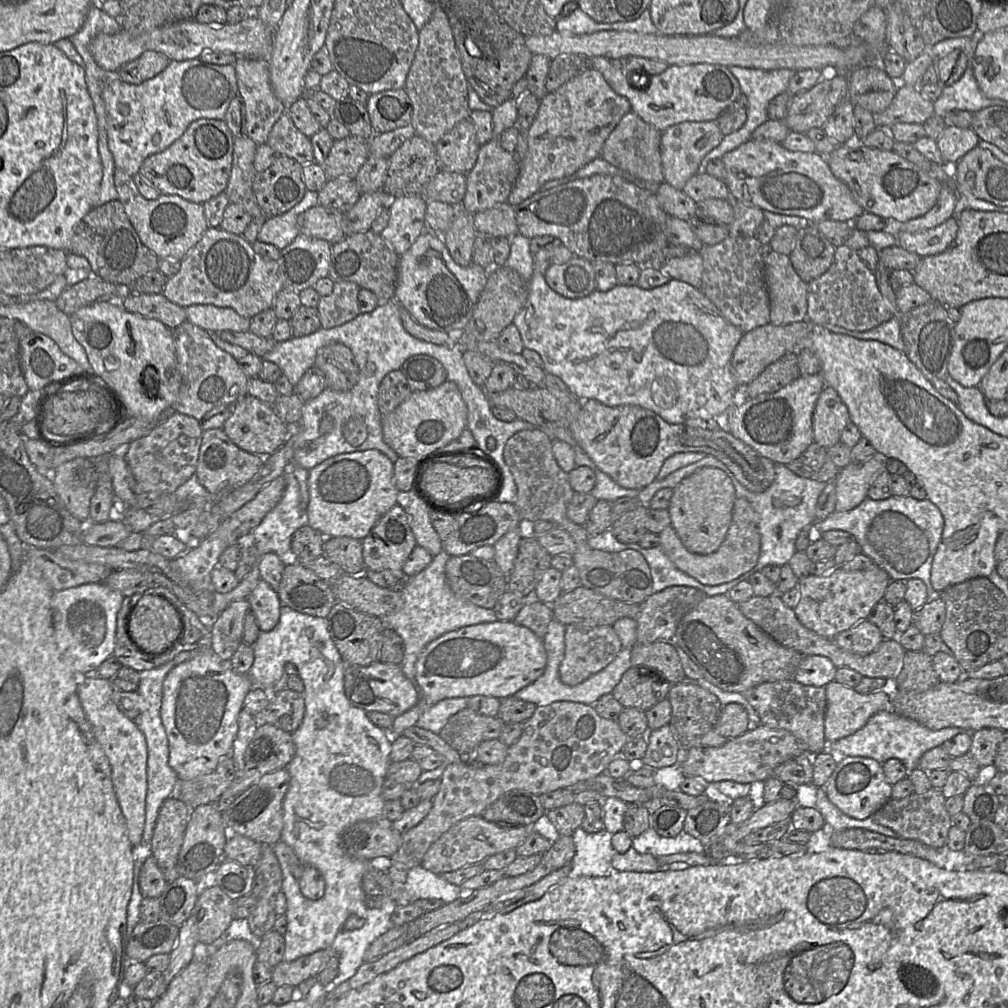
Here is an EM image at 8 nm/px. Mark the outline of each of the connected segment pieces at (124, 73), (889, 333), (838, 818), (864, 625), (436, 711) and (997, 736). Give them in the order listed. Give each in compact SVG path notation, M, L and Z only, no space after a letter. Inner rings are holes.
M145 51L137 59L123 64L117 72L123 82L141 84L162 72L170 61L163 53Z
M898 315L868 331L851 331L840 326L824 325L823 328L836 333L844 334L861 340L877 340L897 350L905 351L901 334L901 322Z
M824 788L818 789L815 808L822 814L825 823L830 824L835 831L863 828L884 836L900 838L892 829L875 822L871 817L867 819L855 819L846 815L828 799Z
M867 619L838 633L833 642L853 654L865 655L874 651L884 640L881 631Z
M446 698L425 707L416 726L438 734L452 715L467 707L468 700L469 698Z
M982 728L971 733L972 743L969 754L983 766L994 766L999 744L1006 738L998 728Z

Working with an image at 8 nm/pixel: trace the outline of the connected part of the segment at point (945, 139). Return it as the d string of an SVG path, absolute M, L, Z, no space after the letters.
M947 125L936 143L945 165L953 166L967 152L977 147L979 140L971 128Z

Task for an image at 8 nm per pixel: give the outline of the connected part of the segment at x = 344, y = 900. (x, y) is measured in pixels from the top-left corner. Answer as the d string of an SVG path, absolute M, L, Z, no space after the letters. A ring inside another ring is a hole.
M282 606L278 624L270 631L260 631L257 640L252 644L252 648L254 651L254 662L250 671L247 673L251 680L252 687L260 688L270 692L274 685L285 675L284 666L286 663L293 663L296 666L298 670L298 676L302 679L304 684L304 691L302 695L305 702L305 714L301 725L291 733L292 740L295 745L295 754L292 760L285 767L289 773L290 781L283 800L283 828L281 831L280 840L292 848L295 855L304 866L312 866L320 872L325 882L325 892L324 895L318 900L309 900L305 898L300 892L298 880L292 876L290 871L285 871L285 876L283 877L283 870L281 869L281 891L284 893L286 898L285 917L287 920L287 929L283 936L285 941L283 961L291 962L302 956L307 956L319 950L330 948L337 933L342 929L342 925L349 916L358 915L361 918L367 918L368 907L365 904L367 894L362 889L362 880L364 875L372 870L373 867L371 866L370 861L355 858L347 853L343 844L343 836L350 827L358 822L382 821L382 812L386 801L382 798L381 792L383 783L386 780L387 769L391 763L389 756L391 752L392 739L390 738L390 734L387 731L375 726L369 720L367 712L361 708L354 707L348 701L344 691L344 675L347 665L342 659L339 651L330 637L328 631L328 621L326 618L303 614L287 606Z

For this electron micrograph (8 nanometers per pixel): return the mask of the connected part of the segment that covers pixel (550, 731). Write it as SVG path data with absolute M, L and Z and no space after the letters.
M556 701L546 706L537 706L533 715L523 723L520 738L508 747L503 762L496 765L451 763L445 766L440 788L432 799L431 810L420 823L401 835L402 844L390 857L392 866L405 870L420 866L429 847L442 834L461 820L481 816L489 805L506 792L519 790L542 795L605 773L609 763L619 757L628 740L619 724L599 716L593 705Z

